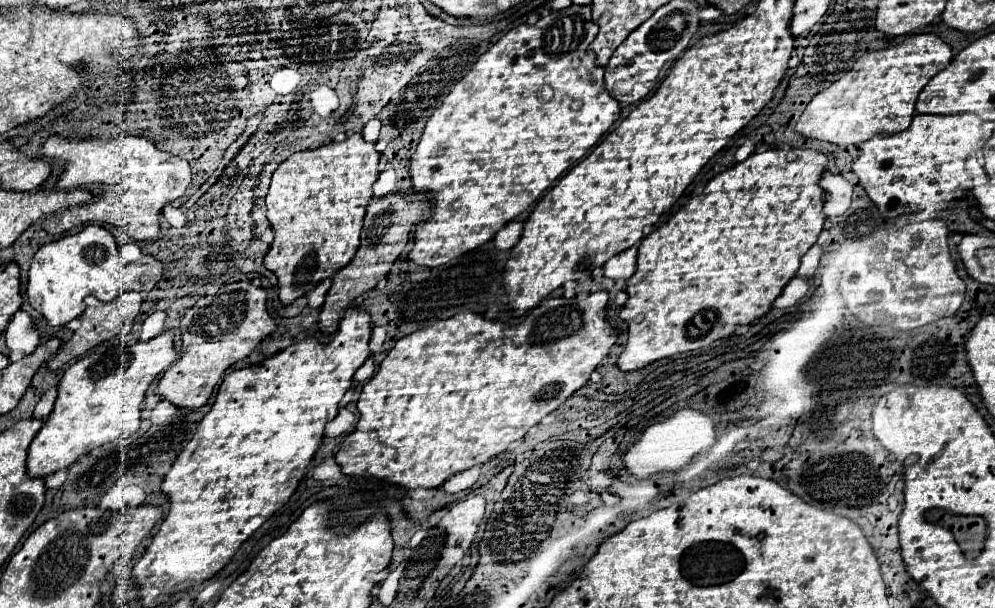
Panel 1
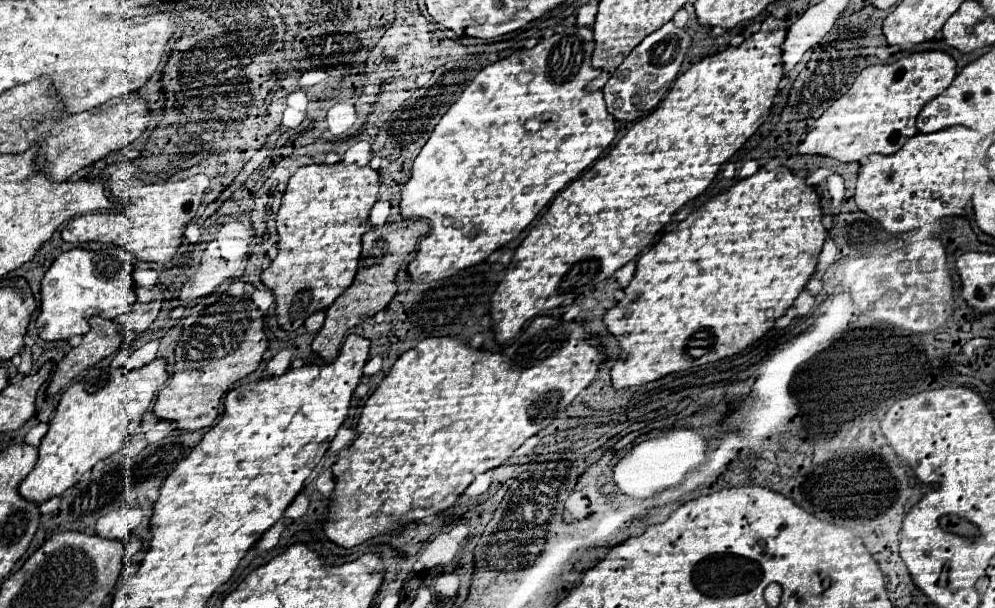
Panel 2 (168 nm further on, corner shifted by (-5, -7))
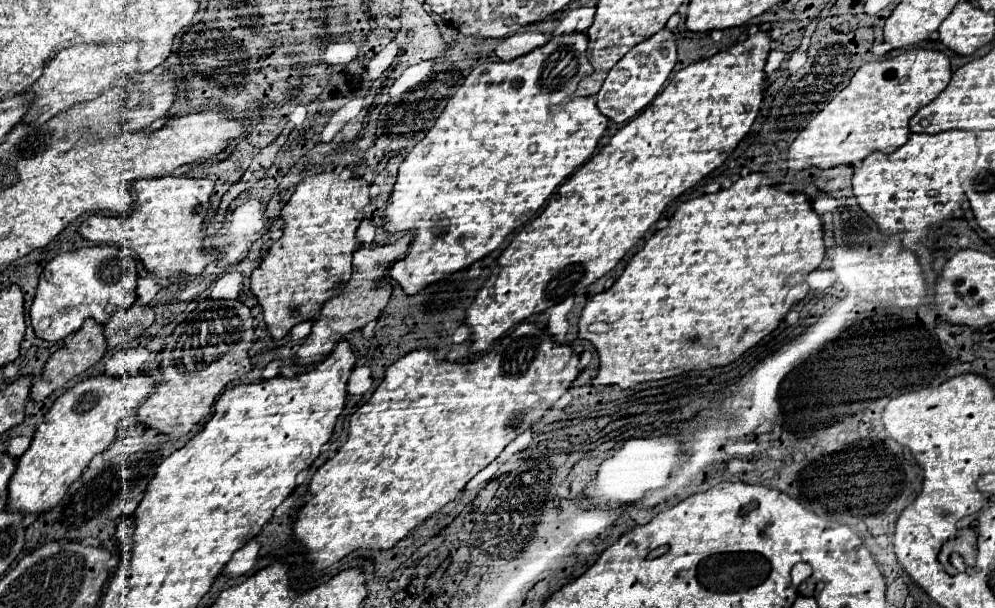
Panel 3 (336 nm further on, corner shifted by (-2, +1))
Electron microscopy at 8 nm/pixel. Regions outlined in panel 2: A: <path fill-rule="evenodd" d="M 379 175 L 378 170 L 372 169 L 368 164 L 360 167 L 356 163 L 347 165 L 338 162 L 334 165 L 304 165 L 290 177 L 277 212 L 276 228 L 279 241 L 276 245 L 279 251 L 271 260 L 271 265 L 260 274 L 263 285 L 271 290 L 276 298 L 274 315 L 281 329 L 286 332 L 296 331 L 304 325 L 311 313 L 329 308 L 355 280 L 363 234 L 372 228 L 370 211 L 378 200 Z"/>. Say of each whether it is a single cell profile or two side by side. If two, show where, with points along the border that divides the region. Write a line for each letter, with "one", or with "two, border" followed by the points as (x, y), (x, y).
A: one

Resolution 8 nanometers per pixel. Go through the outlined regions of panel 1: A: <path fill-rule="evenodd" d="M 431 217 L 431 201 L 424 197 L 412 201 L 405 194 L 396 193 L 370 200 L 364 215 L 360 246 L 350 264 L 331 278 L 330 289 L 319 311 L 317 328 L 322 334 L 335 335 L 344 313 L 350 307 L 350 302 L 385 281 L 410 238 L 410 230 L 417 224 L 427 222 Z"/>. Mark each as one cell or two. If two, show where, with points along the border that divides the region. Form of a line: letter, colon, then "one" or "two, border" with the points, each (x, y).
A: one

